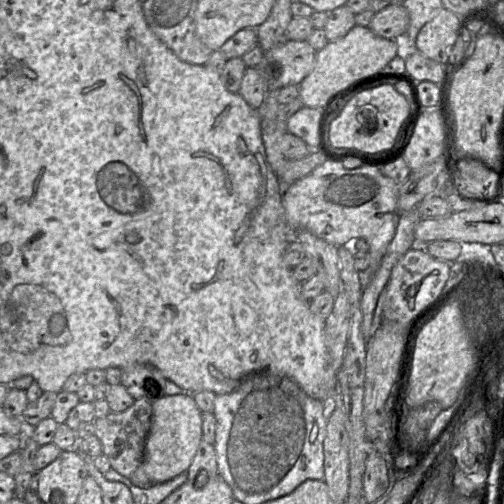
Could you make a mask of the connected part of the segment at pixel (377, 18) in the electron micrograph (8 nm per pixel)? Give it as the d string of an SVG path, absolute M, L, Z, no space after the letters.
M390 4L375 13L370 30L386 39L402 39L410 24L409 14L403 4Z

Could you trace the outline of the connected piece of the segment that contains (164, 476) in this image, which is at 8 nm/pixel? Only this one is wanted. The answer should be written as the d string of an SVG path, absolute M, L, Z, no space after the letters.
M193 395L164 396L152 404L152 419L144 457L131 475L131 483L140 488L167 482L186 473L202 440L202 417Z

